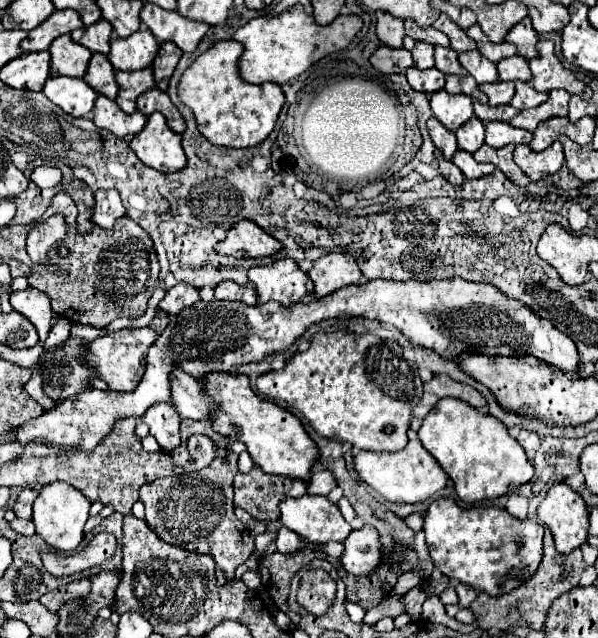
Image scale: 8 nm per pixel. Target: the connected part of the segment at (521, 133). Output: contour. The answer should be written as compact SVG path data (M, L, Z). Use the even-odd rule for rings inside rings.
M488 123L486 125L486 143L490 147L504 147L504 145L528 145L532 141L532 133L526 129L516 129L510 123Z

